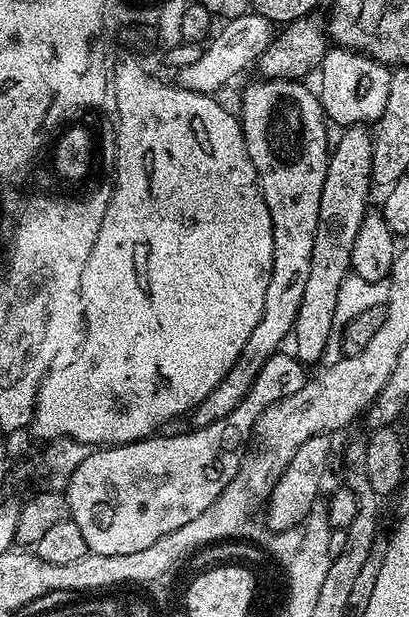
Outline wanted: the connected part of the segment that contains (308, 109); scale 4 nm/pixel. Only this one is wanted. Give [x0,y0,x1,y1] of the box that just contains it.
[192,78,330,427]

